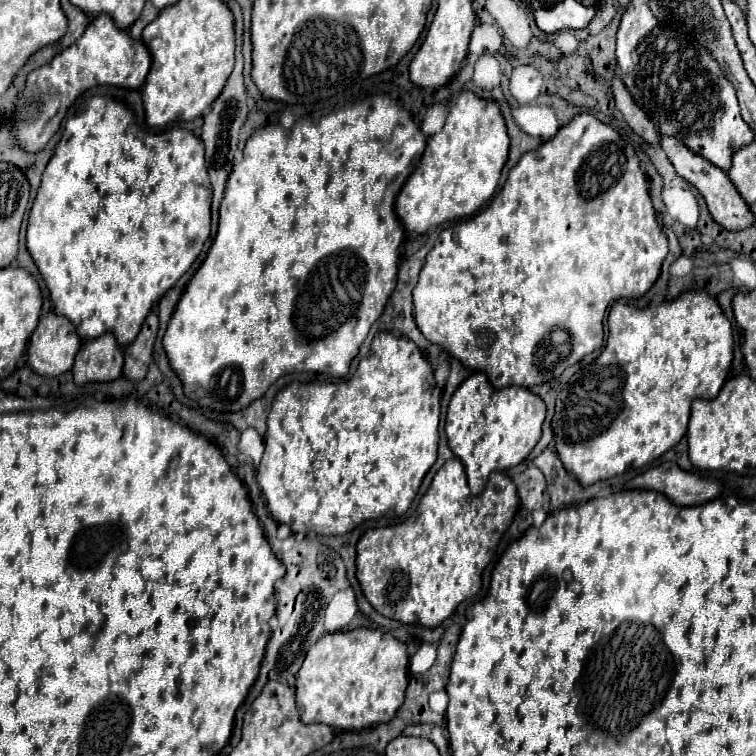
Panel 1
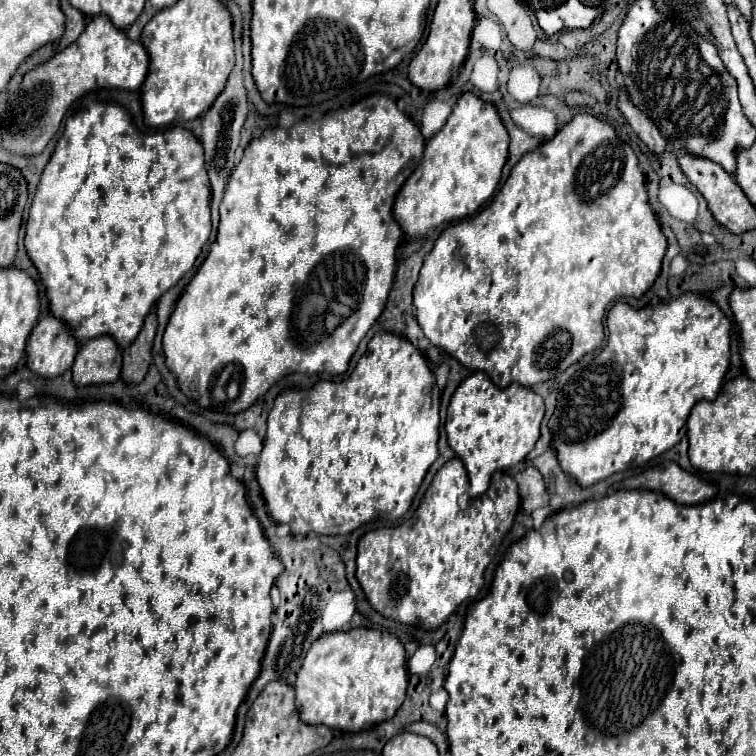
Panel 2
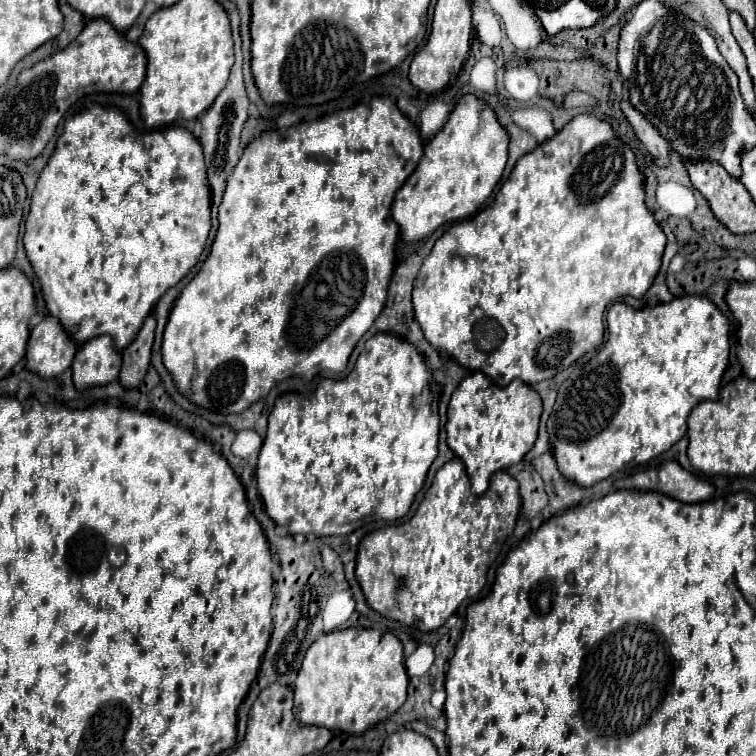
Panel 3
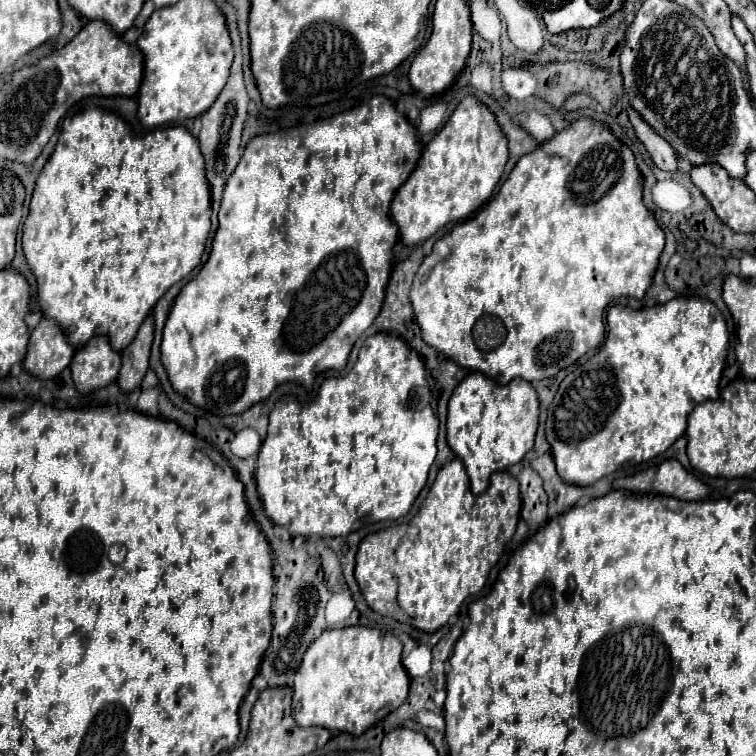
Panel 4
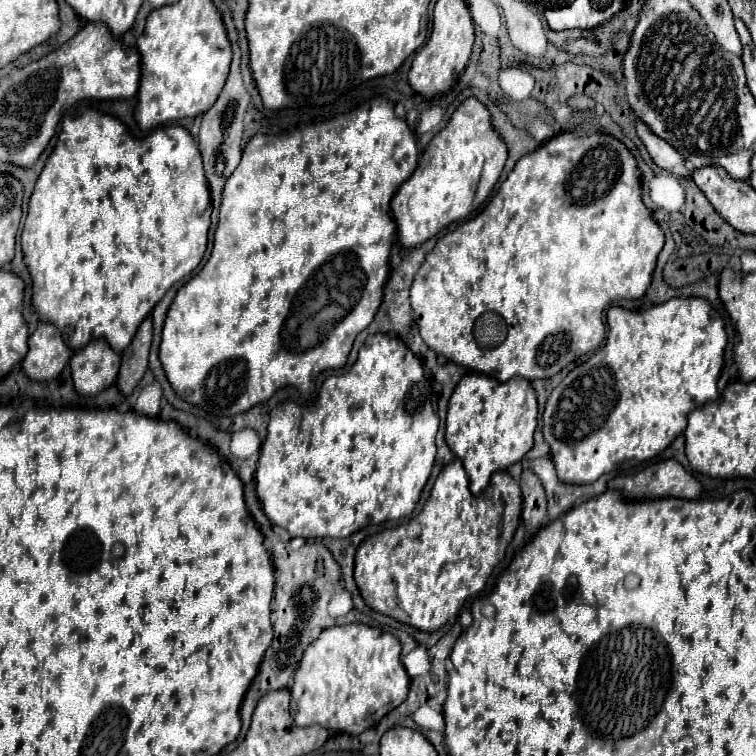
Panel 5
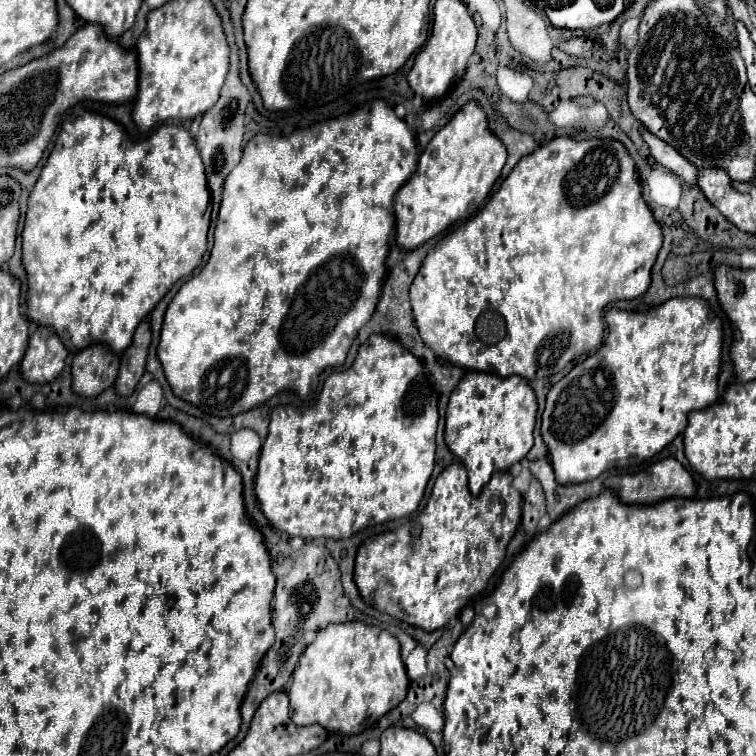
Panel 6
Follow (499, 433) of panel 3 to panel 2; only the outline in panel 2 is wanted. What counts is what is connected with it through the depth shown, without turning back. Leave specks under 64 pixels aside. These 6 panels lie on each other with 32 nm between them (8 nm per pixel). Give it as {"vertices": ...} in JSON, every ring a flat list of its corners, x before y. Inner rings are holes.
{"vertices":[[474,372,456,388,444,428,450,448,466,466,472,496,486,492,488,480,496,470,508,470,524,460,540,436,542,416,542,398,534,390,516,382,508,388,498,388,488,376,484,376,484,372]]}

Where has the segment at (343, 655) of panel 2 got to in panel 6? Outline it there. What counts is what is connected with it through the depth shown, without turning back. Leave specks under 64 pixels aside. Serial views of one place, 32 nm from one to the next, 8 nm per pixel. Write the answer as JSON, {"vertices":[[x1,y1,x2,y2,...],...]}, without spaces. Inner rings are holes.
{"vertices":[[332,622,318,632,316,640,298,660,298,666,292,674,292,686,288,688,290,716,296,726,320,724,328,732,338,732,344,736,360,734,362,730,374,726,392,708,396,708,406,698,408,686,410,680,400,658,400,644,388,630,368,626,364,622]]}

